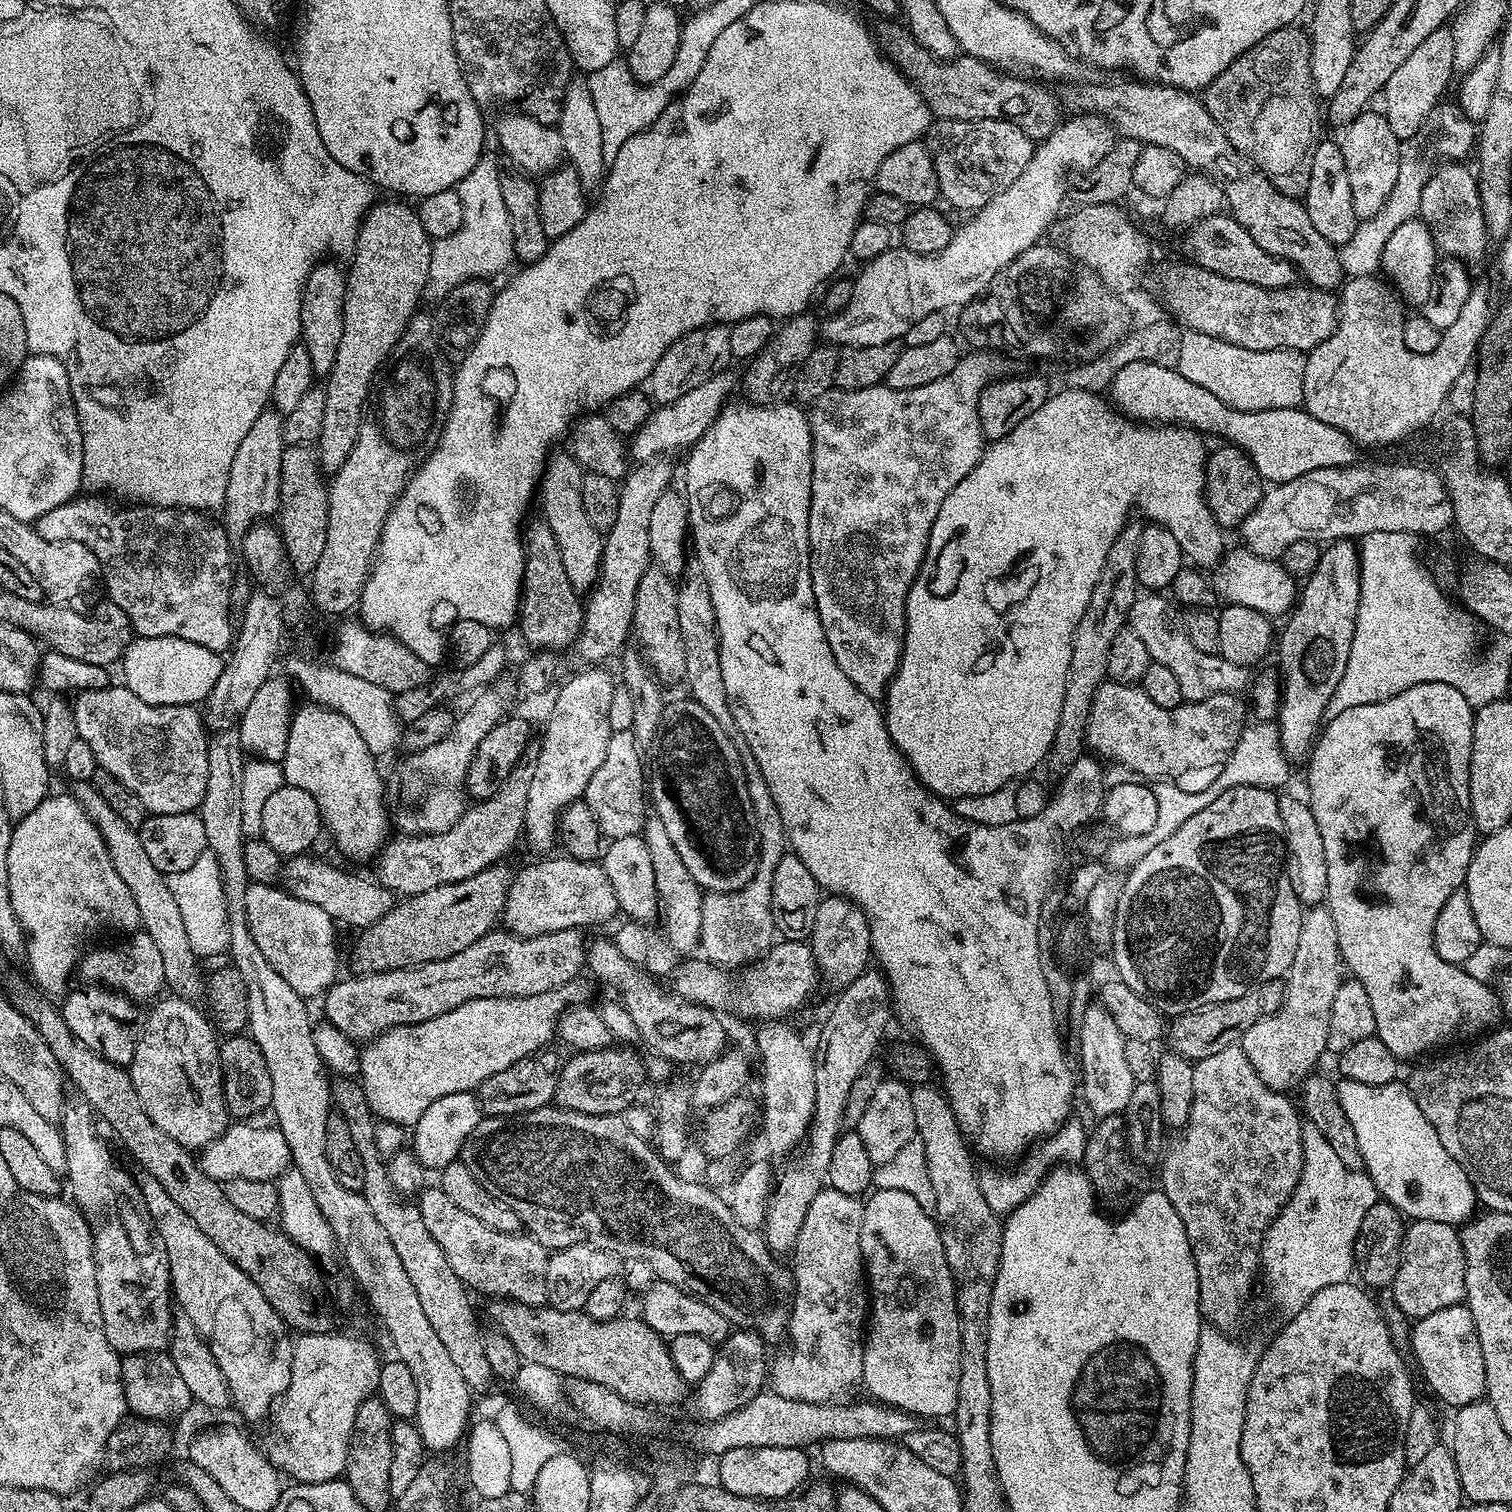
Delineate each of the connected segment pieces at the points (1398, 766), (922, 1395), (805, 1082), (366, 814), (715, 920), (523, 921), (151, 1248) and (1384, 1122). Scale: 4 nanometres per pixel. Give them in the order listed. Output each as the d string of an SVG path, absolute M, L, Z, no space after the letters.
M1422 682L1418 686L1410 686L1410 690L1402 690L1402 694L1394 694L1390 698L1366 706L1350 706L1350 710L1342 710L1342 714L1331 717L1323 725L1310 753L1310 759L1307 761L1309 764L1306 799L1312 808L1314 822L1318 822L1318 830L1322 833L1322 847L1326 850L1326 882L1328 883L1326 907L1331 912L1334 926L1338 930L1340 959L1350 973L1351 979L1362 982L1370 998L1376 1023L1375 1036L1382 1042L1386 1042L1390 1054L1394 1054L1401 1062L1407 1062L1411 1056L1423 1057L1428 1054L1423 1052L1446 1043L1459 1028L1462 1035L1475 1037L1491 1029L1497 1023L1495 1020L1501 1019L1502 1016L1499 995L1493 989L1491 992L1488 989L1491 987L1485 981L1470 978L1470 974L1466 974L1463 966L1446 962L1434 946L1434 926L1438 912L1450 898L1450 894L1454 894L1467 881L1468 867L1478 843L1476 823L1472 821L1470 810L1470 786L1468 785L1473 715L1474 705L1454 686L1446 682Z
M877 1187L864 1200L860 1241L870 1289L870 1327L864 1337L863 1387L873 1401L890 1408L901 1408L917 1418L951 1417L958 1402L960 1369L960 1319L956 1305L956 1280L942 1250L942 1238L935 1219L906 1190Z
M788 1022L761 1023L756 1036L760 1064L764 1067L762 1126L764 1122L764 1136L776 1156L795 1153L804 1144L815 1108L814 1052L803 1045L799 1031L784 1023Z
M305 703L305 708L297 707L292 713L292 725L288 731L286 754L282 761L284 782L298 790L306 790L314 802L318 802L323 827L336 839L336 844L348 856L356 860L371 861L389 839L390 808L384 805L384 780L376 769L377 757L362 742L362 734L354 723L333 709L320 704Z
M741 751L740 761L744 767L746 790L750 794L750 806L756 815L756 829L760 835L758 866L754 878L750 878L750 882L746 882L742 890L709 892L705 895L702 902L702 930L698 945L703 959L725 970L743 969L759 960L772 947L774 937L777 935L772 921L774 870L778 870L778 862L782 862L786 854L784 823L778 814L778 806L774 806L770 786L766 786L766 778L762 778L758 762L748 751Z
M559 854L553 860L540 858L537 864L528 864L515 873L512 885L508 887L508 897L504 903L502 924L514 936L541 936L547 932L557 932L567 928L588 930L591 924L604 924L612 915L617 915L614 886L606 878L603 867L591 860L574 860L567 854Z
M76 1094L73 1097L72 1101L69 1099L63 1105L58 1127L64 1133L68 1159L66 1184L67 1187L68 1184L72 1187L71 1199L85 1217L91 1218L92 1245L98 1274L98 1302L102 1314L102 1326L106 1330L106 1342L110 1342L112 1349L121 1354L164 1352L169 1347L174 1327L172 1279L164 1243L157 1236L151 1220L145 1215L144 1200L139 1191L133 1187L133 1173L128 1173L112 1157L107 1142L96 1133L96 1128L92 1125L92 1120L94 1121L92 1107L85 1102L83 1096Z
M1397 1082L1377 1088L1364 1088L1362 1094L1364 1096L1344 1094L1340 1101L1342 1110L1346 1110L1346 1118L1350 1118L1350 1126L1354 1126L1354 1134L1358 1138L1358 1150L1364 1159L1363 1171L1367 1172L1374 1182L1377 1193L1387 1203L1393 1204L1409 1221L1429 1220L1460 1226L1471 1220L1478 1208L1474 1186L1466 1170L1462 1170L1462 1166L1454 1162L1450 1154L1446 1154L1446 1146L1442 1146L1434 1126L1426 1122L1426 1114L1418 1110L1418 1102L1414 1102L1407 1087Z

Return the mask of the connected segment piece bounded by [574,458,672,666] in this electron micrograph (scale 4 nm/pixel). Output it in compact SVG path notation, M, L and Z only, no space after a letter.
M668 458L645 460L633 467L619 485L618 518L615 519L613 528L604 536L604 553L600 563L600 576L591 591L587 593L584 604L584 625L580 631L580 637L577 638L574 645L574 653L576 652L577 658L581 660L581 665L596 666L601 662L608 662L604 660L610 659L612 655L615 657L625 647L623 644L627 638L628 640L630 638L632 619L634 618L634 598L638 594L638 582L642 582L642 574L646 574L652 559L650 554L650 514L654 511L658 498L662 498L662 494L669 491L671 484L668 483L672 480L670 461L671 459Z

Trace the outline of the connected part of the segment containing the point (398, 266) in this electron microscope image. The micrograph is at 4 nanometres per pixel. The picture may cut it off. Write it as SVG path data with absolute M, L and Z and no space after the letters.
M388 198L373 203L360 223L360 232L356 235L356 247L351 253L352 269L347 269L348 285L346 286L346 306L344 307L344 325L342 342L338 345L338 354L334 354L334 366L323 385L326 394L326 410L322 417L322 434L318 441L320 466L325 473L335 474L346 462L350 450L358 436L364 410L372 395L374 381L383 369L384 362L392 352L392 347L404 333L404 328L421 307L424 287L428 285L430 274L430 254L433 241L426 234L420 221L419 211L411 203Z

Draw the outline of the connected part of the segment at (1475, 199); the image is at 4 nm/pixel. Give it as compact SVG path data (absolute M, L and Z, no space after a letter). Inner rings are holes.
M1441 163L1429 175L1419 198L1419 217L1432 230L1437 249L1447 257L1471 264L1483 258L1490 237L1483 215L1477 175L1462 164Z

